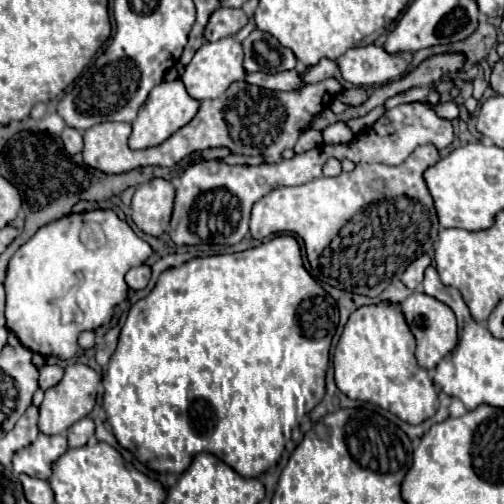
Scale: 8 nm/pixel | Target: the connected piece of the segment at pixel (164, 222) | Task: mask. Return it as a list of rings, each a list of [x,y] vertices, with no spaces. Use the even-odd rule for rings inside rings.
[[[152,179],[140,185],[132,197],[132,219],[148,235],[162,235],[168,229],[174,203],[174,185],[166,179]]]

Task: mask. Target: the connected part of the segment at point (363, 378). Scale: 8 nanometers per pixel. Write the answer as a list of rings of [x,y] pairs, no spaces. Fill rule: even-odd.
[[[380,303],[356,309],[350,315],[334,353],[334,379],[338,389],[346,397],[370,401],[410,425],[434,417],[438,409],[438,393],[428,371],[418,367],[414,347],[414,335],[398,305]]]

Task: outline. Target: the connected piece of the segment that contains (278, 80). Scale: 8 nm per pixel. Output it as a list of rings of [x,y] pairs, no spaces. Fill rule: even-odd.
[[[282,71],[280,75],[264,75],[264,73],[248,73],[244,77],[246,83],[258,85],[262,89],[270,91],[296,91],[304,87],[304,83],[298,77],[298,71]]]

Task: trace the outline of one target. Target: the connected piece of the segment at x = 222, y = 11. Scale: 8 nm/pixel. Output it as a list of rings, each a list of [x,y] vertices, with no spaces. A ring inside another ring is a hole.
[[[218,7],[208,25],[206,25],[206,39],[208,41],[218,41],[224,37],[232,37],[236,35],[246,23],[250,21],[250,17],[242,11],[242,9],[228,9],[228,7]]]

